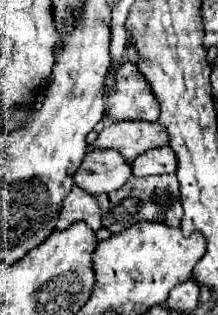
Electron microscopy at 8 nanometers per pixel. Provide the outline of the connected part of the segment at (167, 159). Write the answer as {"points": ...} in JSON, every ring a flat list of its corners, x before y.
{"points":[[169,146,149,150,131,164,131,170,135,176,175,174,175,168,177,168,177,160,175,160,175,154,171,152]]}

